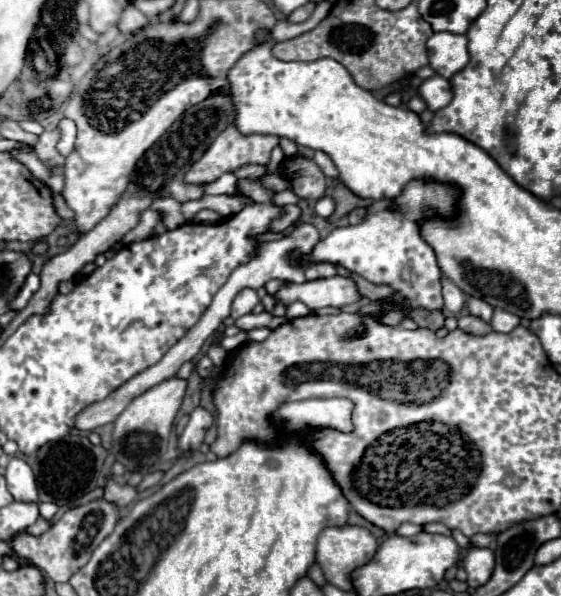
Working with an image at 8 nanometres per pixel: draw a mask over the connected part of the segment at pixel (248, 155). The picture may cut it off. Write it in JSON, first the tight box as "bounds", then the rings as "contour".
{"bounds":[184,125,278,185],"contour":[[[228,125],[214,139],[214,143],[206,149],[206,153],[190,167],[190,171],[184,177],[184,183],[206,185],[206,183],[216,181],[220,175],[232,173],[232,171],[236,171],[238,167],[244,167],[244,165],[252,165],[252,163],[266,165],[270,161],[270,151],[276,147],[276,143],[278,143],[278,137],[274,137],[274,135],[248,135],[248,137],[244,137],[236,131],[236,127]]]}

